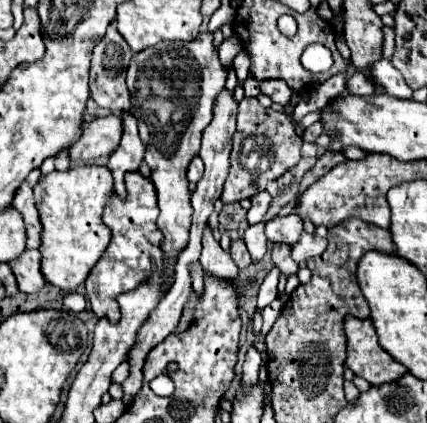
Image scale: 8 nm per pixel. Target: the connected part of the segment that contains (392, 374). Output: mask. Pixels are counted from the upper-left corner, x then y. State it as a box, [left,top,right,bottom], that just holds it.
[344,315,406,387]

